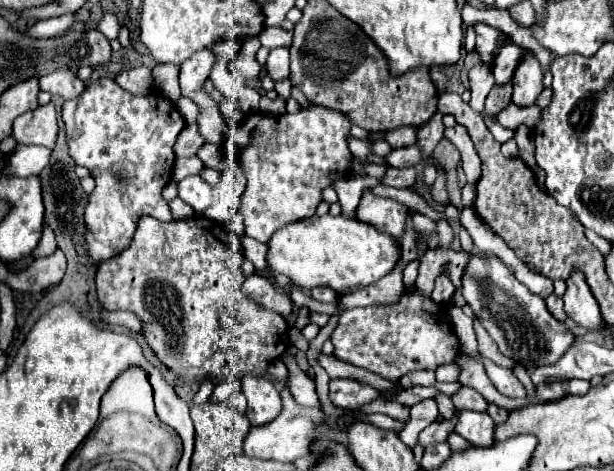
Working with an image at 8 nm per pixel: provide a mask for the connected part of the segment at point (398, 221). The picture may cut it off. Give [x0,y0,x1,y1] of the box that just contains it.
[358,189,406,241]

